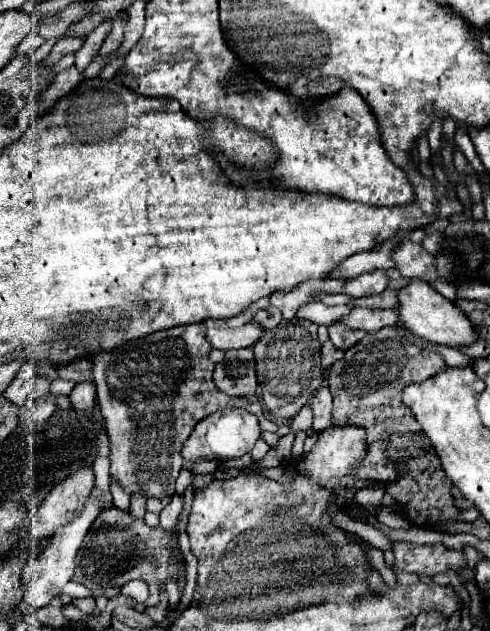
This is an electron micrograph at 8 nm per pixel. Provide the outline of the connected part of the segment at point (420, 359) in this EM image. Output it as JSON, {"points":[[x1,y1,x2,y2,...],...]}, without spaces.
{"points":[[384,327,374,335,366,335,352,349,348,349,340,361,336,361,330,367,328,387,334,397,332,425,338,425,338,427,356,425,356,427,362,427,368,435,368,449,370,449,370,459,372,459,370,471,354,469,356,477,390,483,400,475,394,461,388,459,388,453,380,441,380,435,384,431,402,433,402,435,422,431,416,417,402,403,400,393,406,385,414,381,424,381,424,377,438,373,438,369,446,369,446,363,438,353,424,351,412,345,408,339,398,335,392,327]]}

